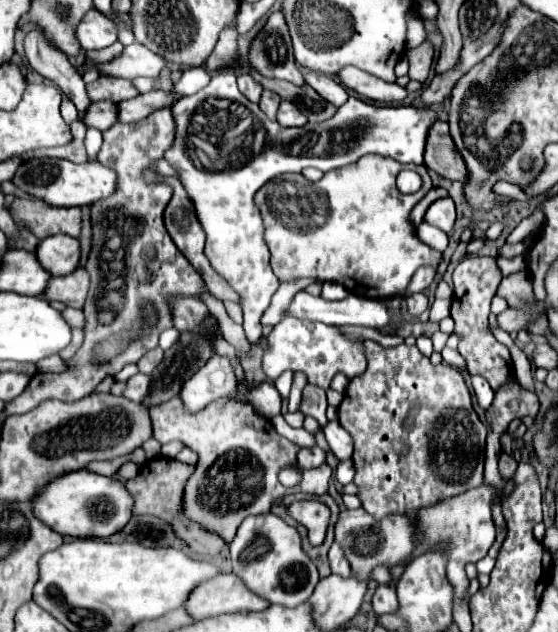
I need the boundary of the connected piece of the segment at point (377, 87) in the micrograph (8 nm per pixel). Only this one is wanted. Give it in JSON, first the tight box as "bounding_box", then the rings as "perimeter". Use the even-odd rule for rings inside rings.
{"bounding_box":[337,67,407,103],"perimeter":[[[343,67],[337,75],[345,87],[349,87],[355,93],[359,93],[361,97],[377,101],[377,103],[401,101],[407,95],[407,91],[403,87],[399,87],[397,83],[387,83],[387,81],[373,77],[357,67]]]}

